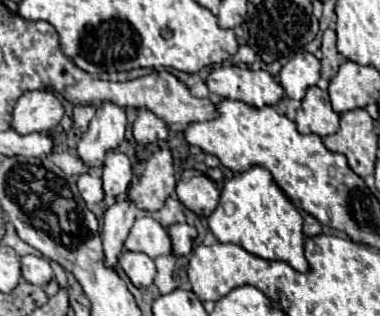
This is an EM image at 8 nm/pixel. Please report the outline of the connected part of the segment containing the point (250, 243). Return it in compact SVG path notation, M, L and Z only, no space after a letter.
M252 167L244 173L234 173L232 177L224 179L220 189L220 203L206 217L206 221L210 231L222 243L242 245L246 251L262 259L280 259L298 271L308 271L304 257L302 215L264 167Z

